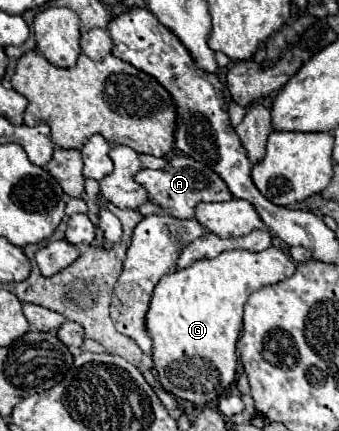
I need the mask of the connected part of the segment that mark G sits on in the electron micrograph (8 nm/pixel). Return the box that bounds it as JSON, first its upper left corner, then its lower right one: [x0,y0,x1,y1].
[145,247,295,403]

